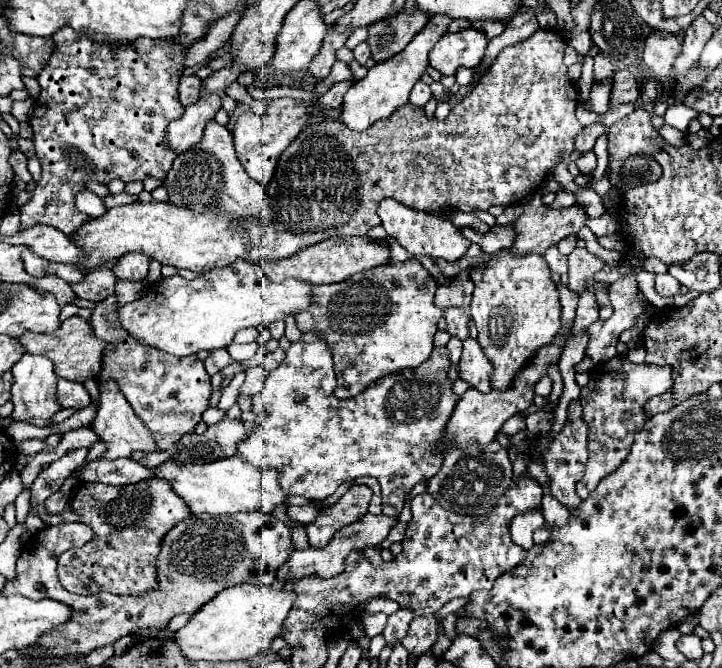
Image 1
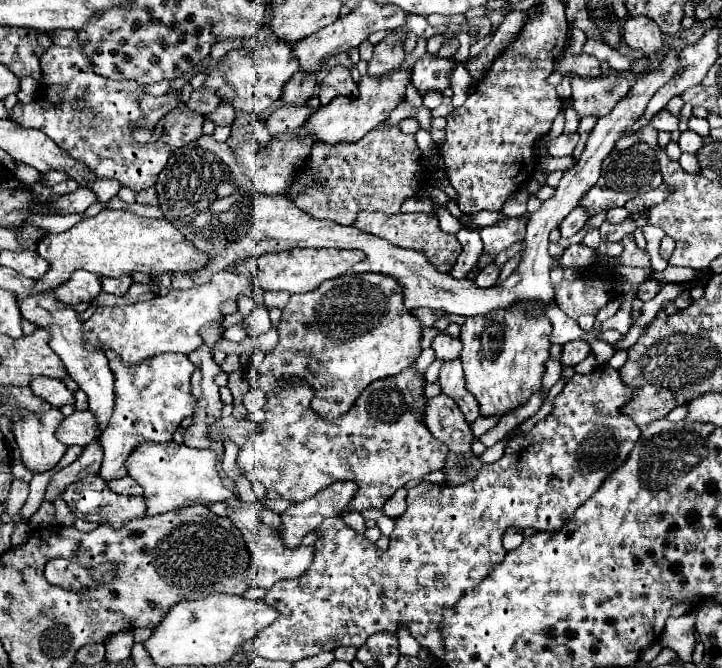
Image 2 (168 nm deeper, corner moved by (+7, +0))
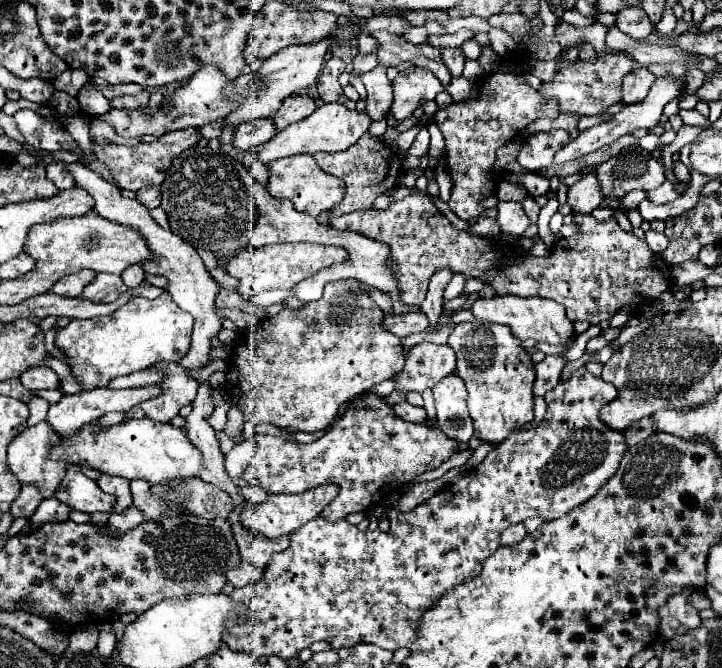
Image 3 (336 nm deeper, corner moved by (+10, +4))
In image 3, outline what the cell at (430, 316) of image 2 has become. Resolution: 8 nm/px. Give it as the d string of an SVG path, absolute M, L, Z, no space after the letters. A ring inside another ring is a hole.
M413 312L413 314L401 314L401 316L385 316L381 320L381 326L395 334L397 338L407 338L411 334L423 332L429 326L429 320L423 312Z

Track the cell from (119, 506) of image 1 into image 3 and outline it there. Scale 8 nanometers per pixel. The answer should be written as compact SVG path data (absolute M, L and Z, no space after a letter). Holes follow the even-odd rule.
M67 466L67 474L57 488L55 498L73 510L81 512L109 512L113 510L115 498L105 494L95 480L87 478L79 466Z

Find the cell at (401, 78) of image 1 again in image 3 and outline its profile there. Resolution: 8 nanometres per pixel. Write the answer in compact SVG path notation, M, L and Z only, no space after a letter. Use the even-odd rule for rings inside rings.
M321 104L311 116L289 124L285 130L277 132L269 142L253 148L251 152L259 158L261 164L269 166L273 160L293 156L293 154L315 154L315 152L339 152L353 146L367 130L369 130L369 116L365 112L349 110L345 104Z

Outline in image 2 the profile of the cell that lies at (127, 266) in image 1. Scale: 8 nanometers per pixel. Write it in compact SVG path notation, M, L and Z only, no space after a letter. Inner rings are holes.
M128 274L118 278L102 278L102 290L114 296L124 296L130 286L132 286L132 278Z

